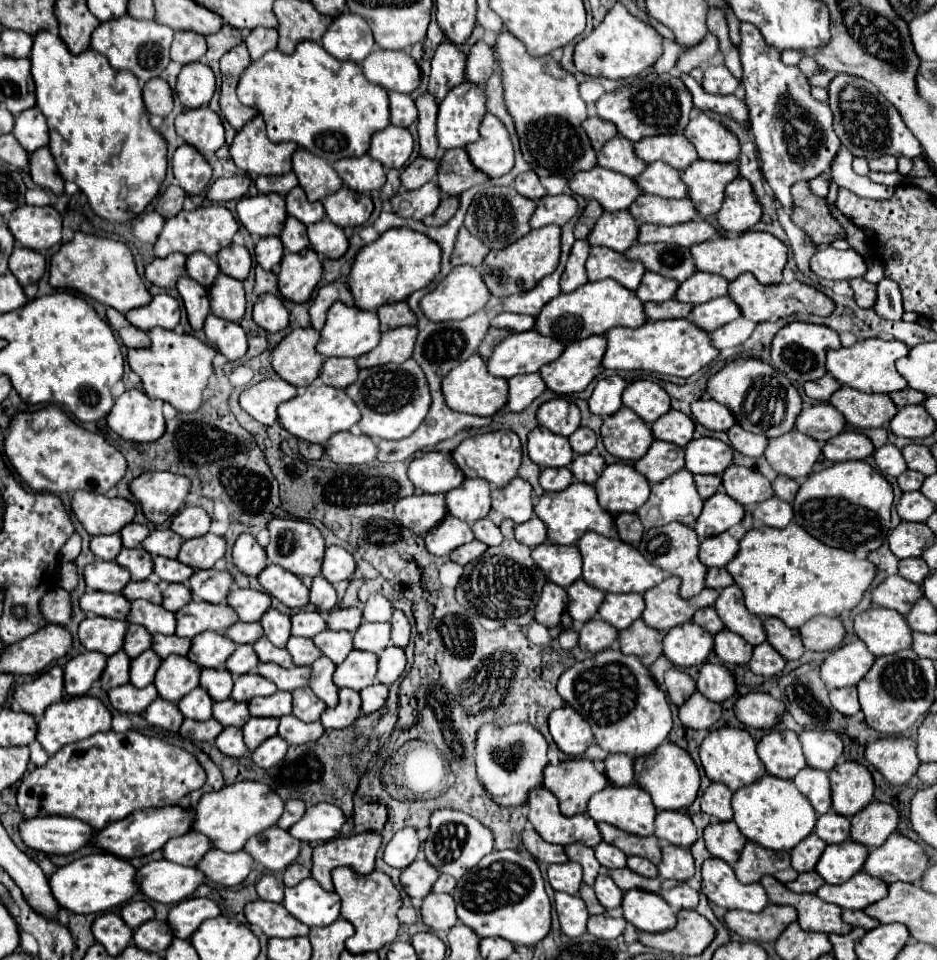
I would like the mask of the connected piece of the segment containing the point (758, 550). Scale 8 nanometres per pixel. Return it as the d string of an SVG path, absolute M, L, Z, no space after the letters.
M791 522L785 530L761 526L753 528L745 534L745 538L739 542L739 554L725 566L727 572L733 576L735 584L741 586L745 596L745 606L749 612L763 612L759 616L769 618L775 616L783 620L789 628L803 626L813 616L839 616L845 610L855 608L863 592L871 586L875 578L875 566L869 560L859 560L853 552L829 548L823 542L817 542L811 534L805 534L795 522Z

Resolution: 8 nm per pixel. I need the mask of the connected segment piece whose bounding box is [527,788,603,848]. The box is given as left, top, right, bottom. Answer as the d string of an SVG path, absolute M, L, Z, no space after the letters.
M535 788L529 792L527 798L529 804L529 822L533 828L541 834L543 840L551 844L573 844L583 842L585 846L595 848L603 840L597 824L587 814L577 814L573 818L567 818L559 812L557 798L547 788Z

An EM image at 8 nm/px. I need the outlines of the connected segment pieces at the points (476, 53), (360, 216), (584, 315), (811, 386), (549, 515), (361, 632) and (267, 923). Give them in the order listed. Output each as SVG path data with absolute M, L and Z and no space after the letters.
M483 40L475 42L467 56L465 78L475 84L485 84L487 78L493 74L493 68L495 68L495 50Z
M345 186L337 190L337 194L329 194L329 198L323 200L323 206L327 218L339 228L363 226L373 212L373 202L367 194L357 194Z
M599 280L599 282L587 282L575 292L559 294L557 298L553 298L553 302L547 302L541 314L537 316L535 330L539 330L545 336L557 338L559 342L565 342L567 346L585 336L605 334L615 326L639 328L645 322L647 322L647 314L643 302L637 300L635 292L631 292L625 286L619 286L615 280Z
M825 374L823 378L819 380L813 380L813 382L805 382L805 394L811 398L811 400L817 400L817 402L827 402L831 398L831 394L839 388L841 384L831 376L831 374Z
M573 482L567 486L567 490L561 492L545 492L535 506L535 514L547 524L547 540L553 544L577 544L577 540L587 530L593 530L607 538L617 536L613 516L599 506L595 488L585 482Z
M363 622L353 636L353 644L357 650L367 650L373 654L381 654L391 644L391 626L389 622Z
M255 900L245 906L245 918L251 926L259 926L265 936L289 938L289 936L307 936L309 928L301 926L295 918L289 918L289 912L281 904L271 904L265 900Z

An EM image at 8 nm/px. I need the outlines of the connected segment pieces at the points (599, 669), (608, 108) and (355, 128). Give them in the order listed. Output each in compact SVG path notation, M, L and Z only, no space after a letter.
M603 650L593 658L585 658L583 662L577 662L573 668L561 674L557 682L557 692L591 726L597 744L609 754L615 754L615 752L651 754L657 746L661 746L667 740L667 734L671 732L671 726L673 726L671 708L665 692L659 690L651 672L641 664L637 656L625 656L623 652Z
M657 72L641 80L637 78L633 84L607 92L597 100L597 116L607 122L613 122L619 134L629 138L631 142L639 142L645 136L683 132L691 120L693 108L693 96L681 82L681 78Z
M303 42L297 46L295 54L281 54L279 50L271 50L261 60L253 62L239 80L237 96L245 106L257 108L267 124L267 134L273 142L295 142L305 150L325 158L329 164L351 158L363 156L359 152L369 150L369 140L375 132L383 130L389 124L389 98L387 90L369 82L363 76L359 64L341 62L333 58L321 44L317 42Z

